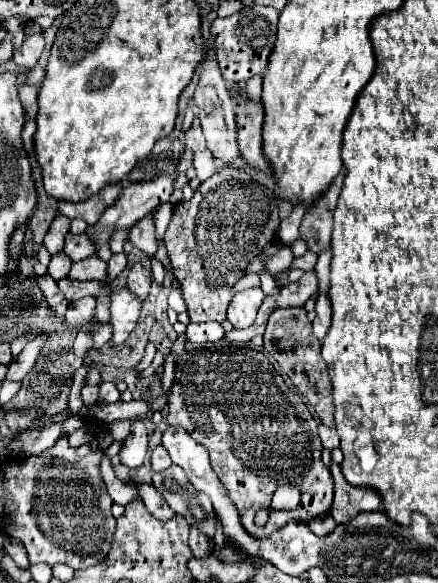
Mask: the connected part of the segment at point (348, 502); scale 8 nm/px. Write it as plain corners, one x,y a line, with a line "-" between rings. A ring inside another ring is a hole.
331,463
331,477
335,483
335,501
331,509
331,517
337,525
349,523
355,515
363,511
379,511
381,509
381,497
373,489
361,489
347,485
343,479
343,473
337,463

